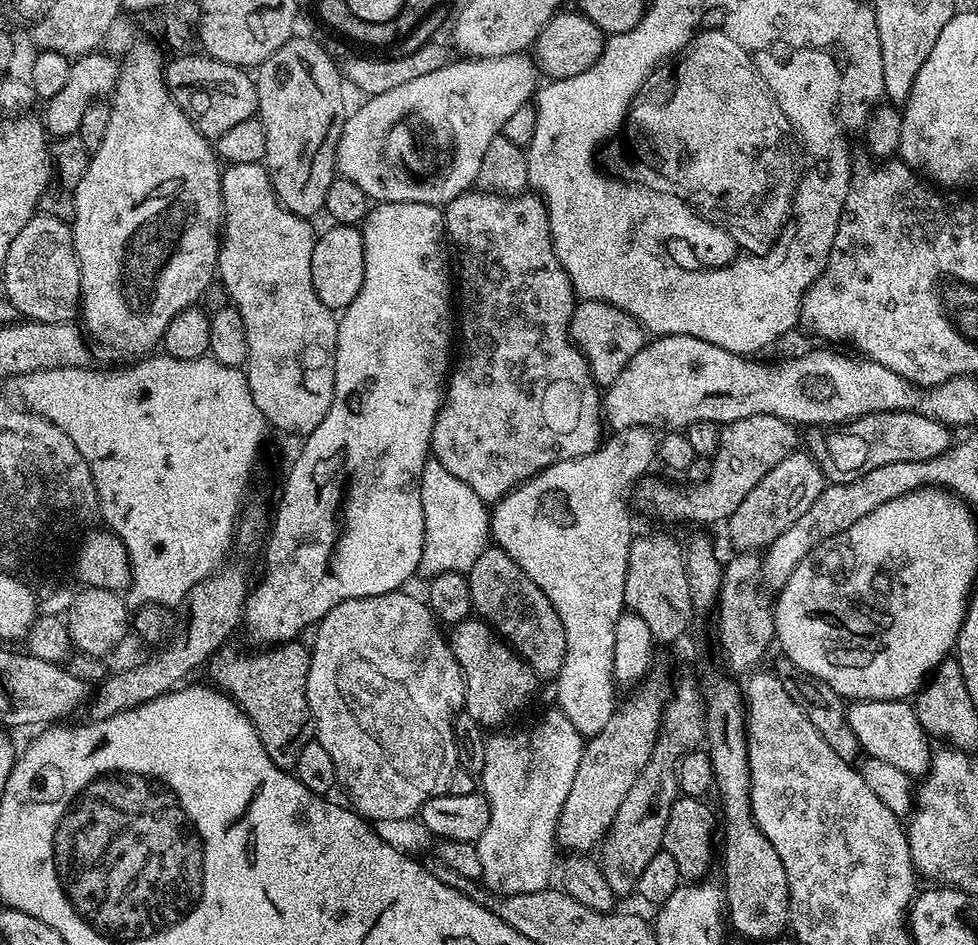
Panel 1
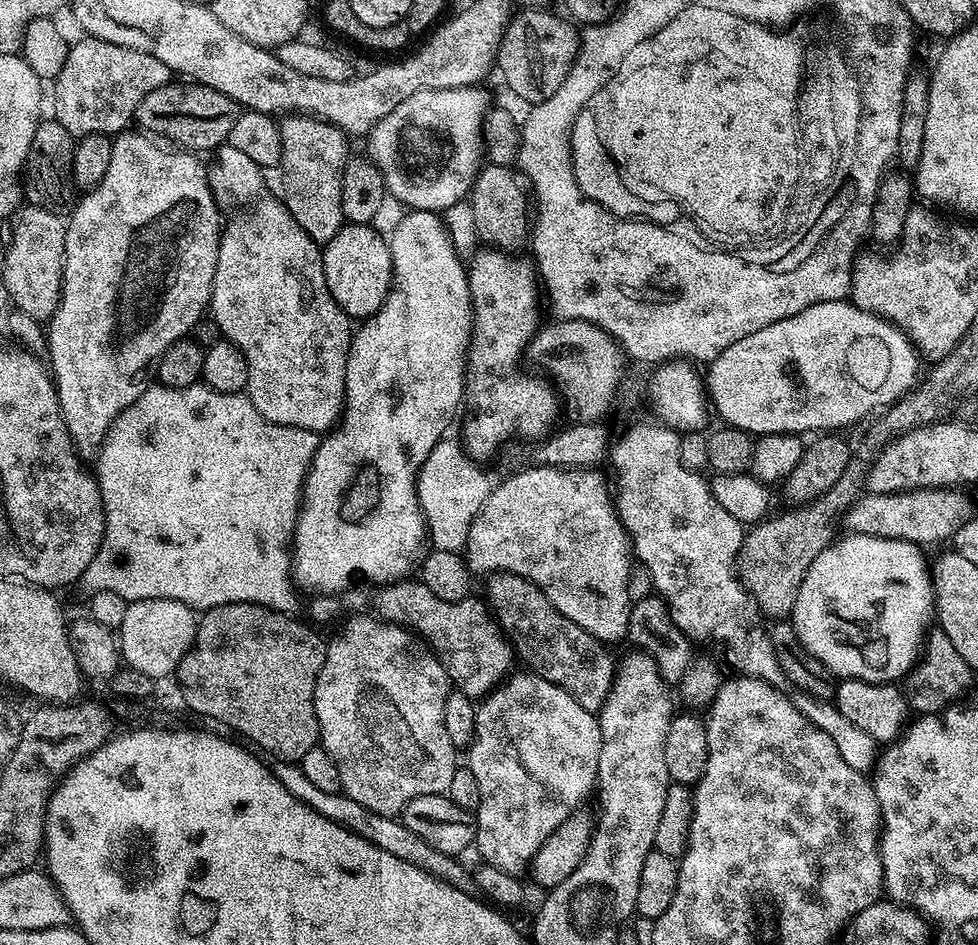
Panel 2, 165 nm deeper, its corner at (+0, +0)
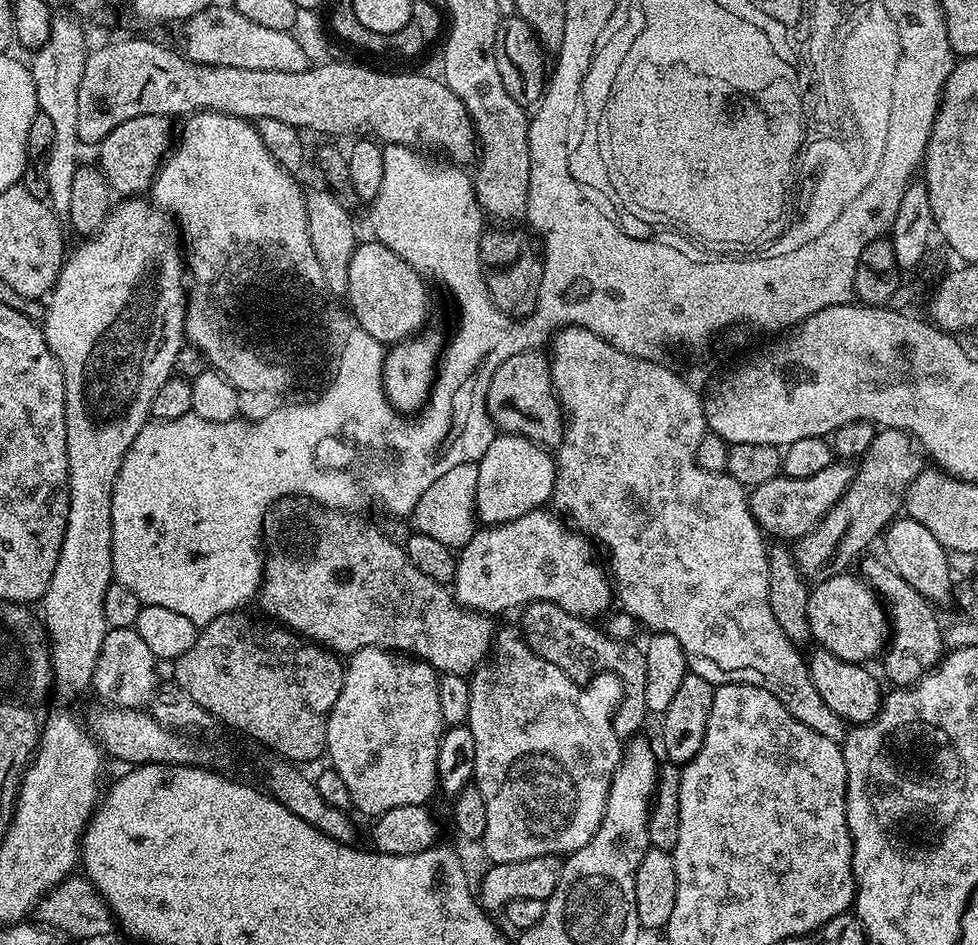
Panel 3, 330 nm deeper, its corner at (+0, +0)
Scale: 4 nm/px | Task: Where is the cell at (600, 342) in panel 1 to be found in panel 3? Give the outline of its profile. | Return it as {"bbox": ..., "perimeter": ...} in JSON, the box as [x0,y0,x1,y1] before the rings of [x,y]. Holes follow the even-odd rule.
{"bbox":[484,350,566,450],"perimeter":[[[533,350],[514,354],[514,358],[506,358],[506,362],[502,362],[498,370],[494,370],[494,378],[490,378],[484,405],[488,408],[488,416],[493,425],[501,433],[524,436],[527,440],[552,450],[564,436],[566,417],[560,411],[556,393],[552,391],[552,366],[549,357],[542,353],[543,351]]]}

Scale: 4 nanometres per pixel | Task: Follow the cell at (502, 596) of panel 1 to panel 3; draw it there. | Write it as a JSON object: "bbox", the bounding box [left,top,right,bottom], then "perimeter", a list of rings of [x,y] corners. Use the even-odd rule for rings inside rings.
{"bbox":[518,600,650,738],"perimeter":[[[534,600],[531,604],[525,604],[522,608],[523,612],[524,617],[518,621],[518,627],[524,633],[524,641],[532,647],[534,654],[538,654],[542,658],[546,658],[546,662],[558,666],[558,670],[562,670],[562,674],[570,677],[575,684],[585,685],[589,680],[593,680],[599,672],[613,672],[619,678],[624,687],[624,693],[616,712],[612,715],[614,734],[621,738],[635,737],[639,733],[636,731],[643,726],[644,719],[649,719],[650,716],[646,706],[646,658],[643,651],[639,647],[635,648],[635,643],[627,640],[616,640],[601,629],[600,633],[598,629],[588,625],[591,623],[587,619],[570,614],[566,610],[562,610],[562,606],[549,600]]]}

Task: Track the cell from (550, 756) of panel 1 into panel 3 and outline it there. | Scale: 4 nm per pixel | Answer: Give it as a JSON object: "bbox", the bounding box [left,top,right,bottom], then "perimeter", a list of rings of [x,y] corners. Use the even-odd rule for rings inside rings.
{"bbox":[467,627,624,864],"perimeter":[[[501,627],[497,631],[493,642],[492,651],[487,660],[472,673],[468,680],[470,686],[470,714],[468,715],[467,728],[474,734],[474,782],[478,790],[482,790],[482,798],[486,798],[486,834],[482,841],[484,852],[489,856],[492,864],[505,864],[506,862],[522,862],[523,860],[533,860],[543,856],[559,856],[577,852],[598,830],[602,822],[602,814],[606,810],[606,798],[608,797],[608,787],[612,781],[612,775],[616,767],[620,765],[622,755],[622,740],[614,734],[612,725],[612,715],[620,704],[620,699],[624,693],[619,678],[613,672],[599,672],[593,680],[587,684],[575,684],[558,666],[546,662],[538,654],[534,654],[532,647],[524,641],[524,633],[519,627]]]}

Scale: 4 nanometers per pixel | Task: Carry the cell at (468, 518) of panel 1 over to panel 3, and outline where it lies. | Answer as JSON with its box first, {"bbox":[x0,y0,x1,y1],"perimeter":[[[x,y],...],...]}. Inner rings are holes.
{"bbox":[410,464,478,550],"perimeter":[[[476,464],[454,466],[442,478],[437,478],[422,498],[418,498],[418,506],[414,506],[410,523],[416,532],[427,534],[447,548],[459,550],[470,542],[470,538],[478,531],[476,518],[476,490],[478,488],[478,470]]]}

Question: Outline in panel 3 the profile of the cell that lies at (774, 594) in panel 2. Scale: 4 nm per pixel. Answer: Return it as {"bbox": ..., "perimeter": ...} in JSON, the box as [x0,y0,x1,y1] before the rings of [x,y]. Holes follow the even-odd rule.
{"bbox":[792,428,926,582],"perimeter":[[[880,428],[874,442],[870,442],[870,446],[864,451],[863,456],[859,457],[850,486],[844,491],[842,498],[838,498],[835,506],[806,535],[795,541],[792,556],[796,559],[796,564],[800,567],[800,573],[804,579],[809,582],[819,582],[843,573],[847,569],[844,567],[852,559],[855,561],[861,555],[859,552],[876,535],[877,539],[885,531],[885,528],[901,515],[908,487],[911,486],[913,478],[919,472],[924,471],[925,467],[926,457],[911,434],[900,428]]]}

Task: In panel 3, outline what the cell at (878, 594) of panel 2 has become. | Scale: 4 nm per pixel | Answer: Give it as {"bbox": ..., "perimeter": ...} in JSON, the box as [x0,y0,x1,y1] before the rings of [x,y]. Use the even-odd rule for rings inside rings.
{"bbox":[808,574,890,664],"perimeter":[[[837,574],[819,581],[808,594],[808,621],[812,640],[830,654],[851,664],[864,664],[871,656],[879,657],[885,651],[890,636],[890,616],[879,596],[868,587],[859,575]]]}

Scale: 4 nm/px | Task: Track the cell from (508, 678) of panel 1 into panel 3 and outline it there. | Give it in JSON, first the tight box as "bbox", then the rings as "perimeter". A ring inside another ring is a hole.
{"bbox":[258,502,498,678],"perimeter":[[[281,502],[275,505],[270,514],[270,528],[276,531],[276,549],[264,561],[264,578],[258,593],[258,604],[261,604],[269,617],[275,618],[283,627],[291,628],[293,632],[337,653],[351,654],[360,648],[386,648],[393,652],[407,654],[415,659],[424,660],[436,669],[437,673],[458,674],[468,678],[488,659],[492,651],[492,642],[498,631],[497,625],[492,625],[493,617],[483,612],[473,612],[457,604],[453,593],[445,585],[434,578],[426,578],[418,566],[408,561],[405,549],[400,548],[384,532],[379,532],[372,524],[359,520],[356,514],[348,510],[326,508],[315,502]]]}

